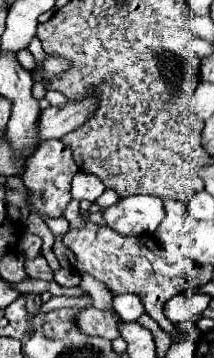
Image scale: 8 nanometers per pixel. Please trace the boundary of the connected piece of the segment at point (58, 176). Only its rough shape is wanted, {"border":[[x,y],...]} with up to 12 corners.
{"border":[[44,140],[22,176],[34,214],[60,218],[78,172],[62,140]]}

